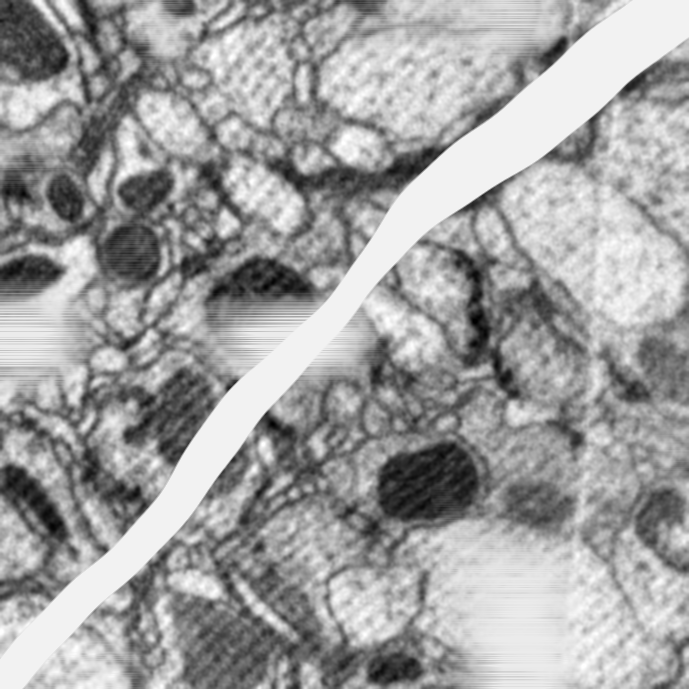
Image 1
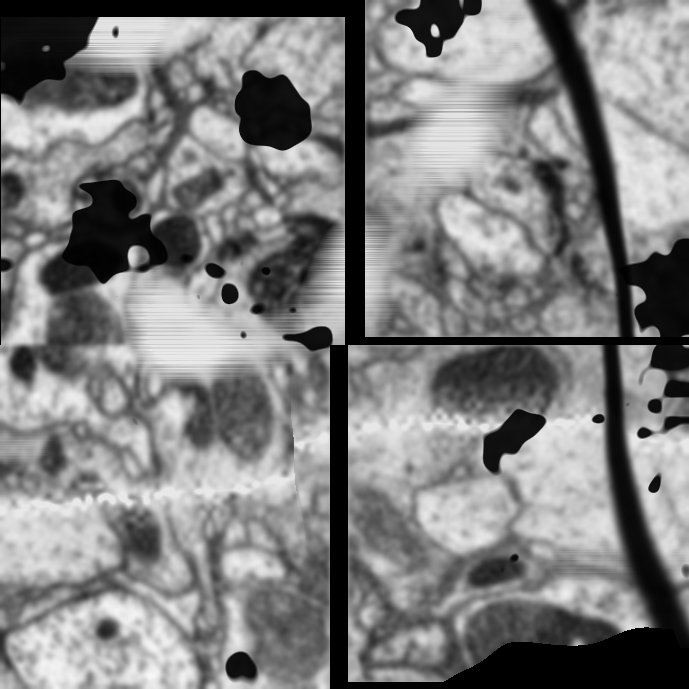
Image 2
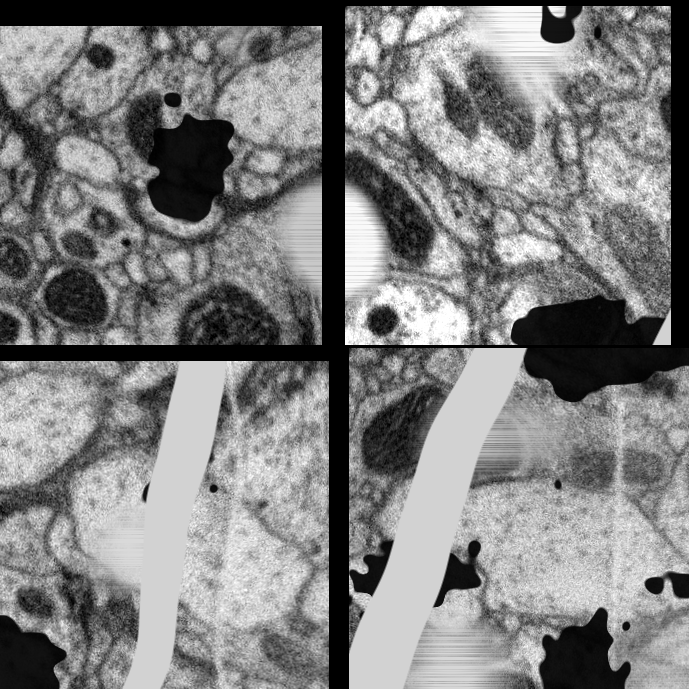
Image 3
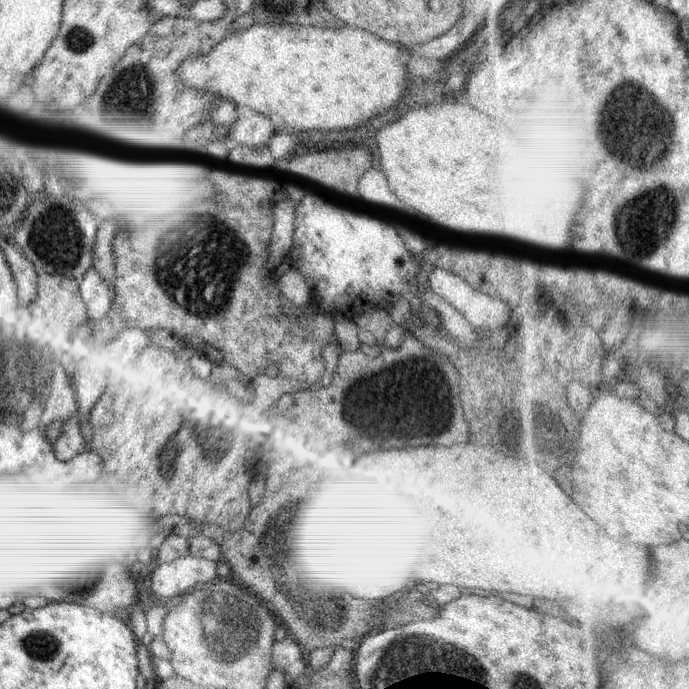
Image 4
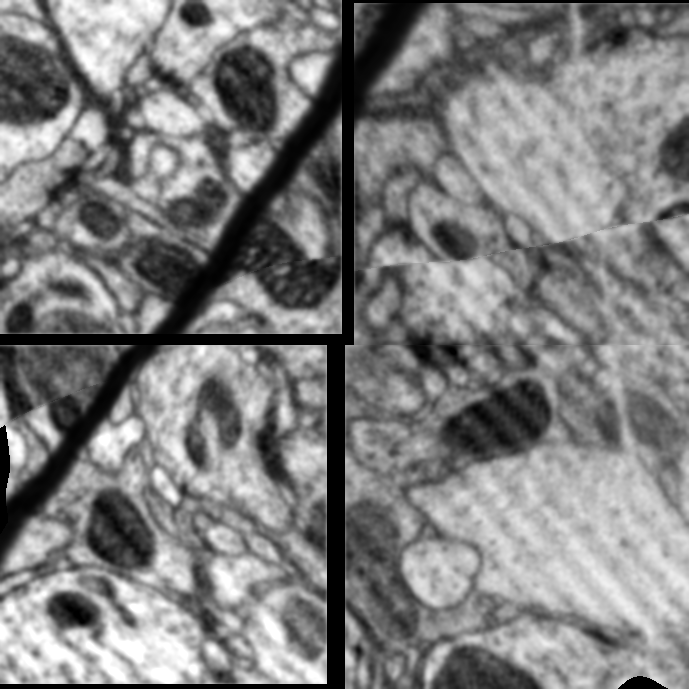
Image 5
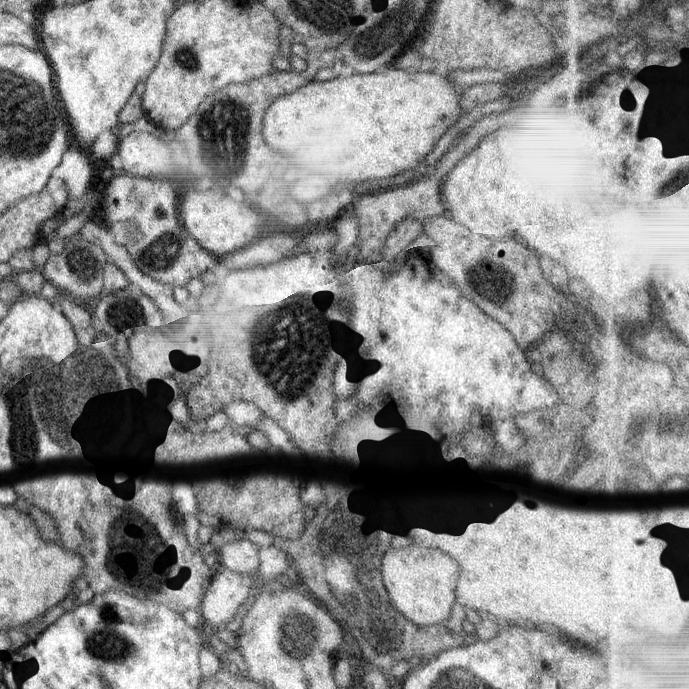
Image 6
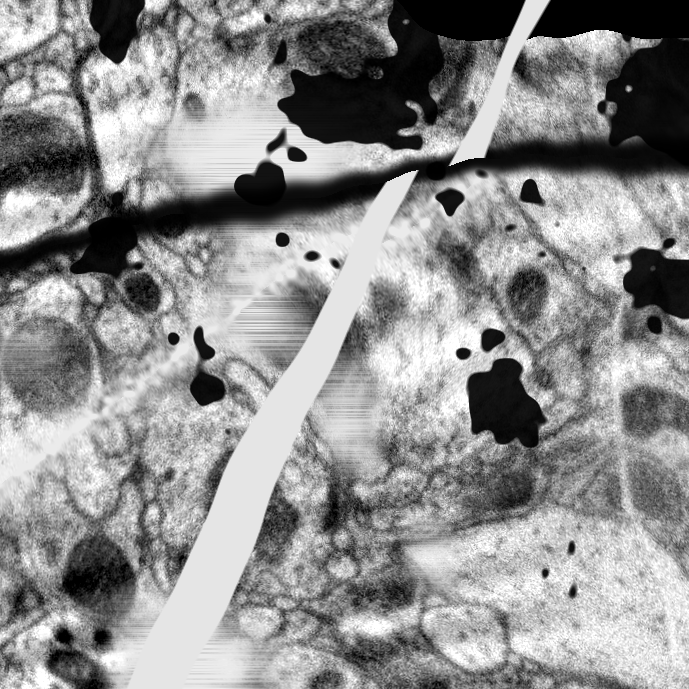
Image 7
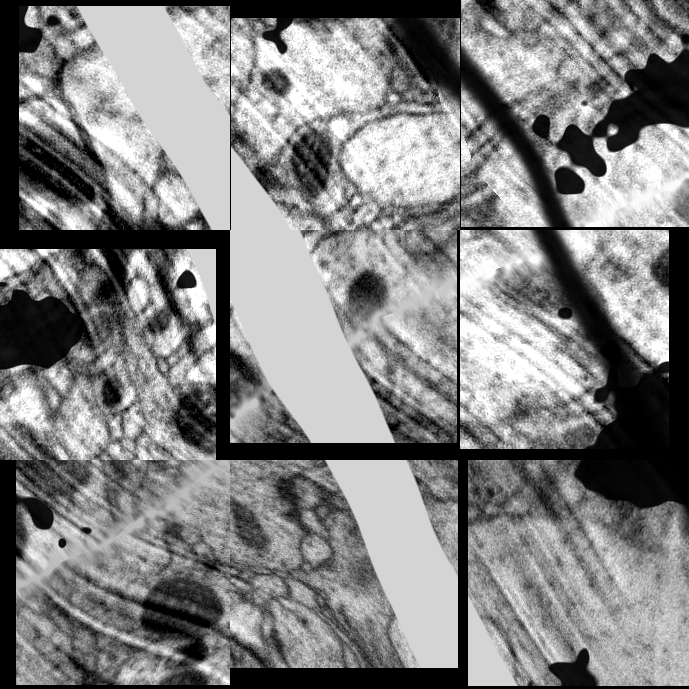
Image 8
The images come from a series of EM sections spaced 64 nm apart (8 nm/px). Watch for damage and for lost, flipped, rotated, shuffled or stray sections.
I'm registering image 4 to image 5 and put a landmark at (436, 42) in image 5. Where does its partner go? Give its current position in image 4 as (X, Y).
(377, 83)

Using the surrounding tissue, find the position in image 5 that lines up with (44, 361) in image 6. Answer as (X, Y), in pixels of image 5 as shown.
(79, 315)

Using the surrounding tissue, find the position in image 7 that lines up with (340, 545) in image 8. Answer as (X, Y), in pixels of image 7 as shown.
(370, 563)

